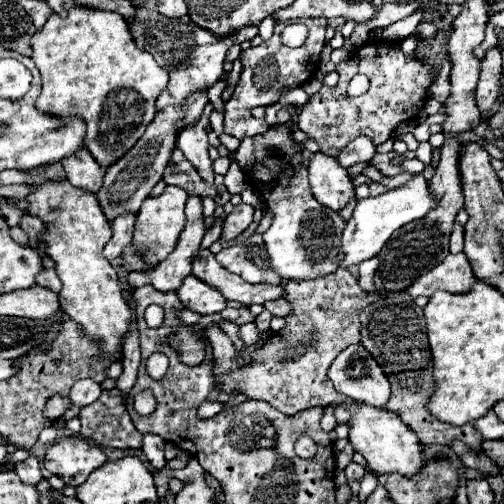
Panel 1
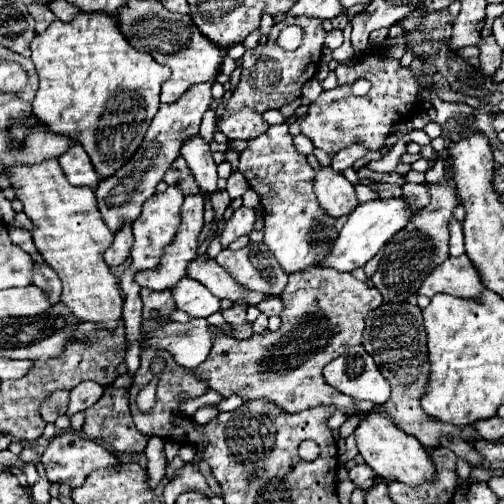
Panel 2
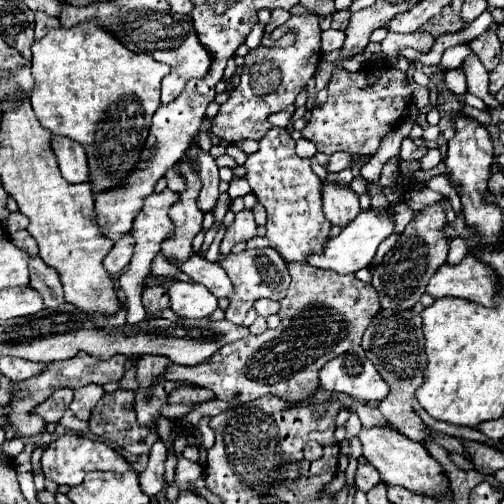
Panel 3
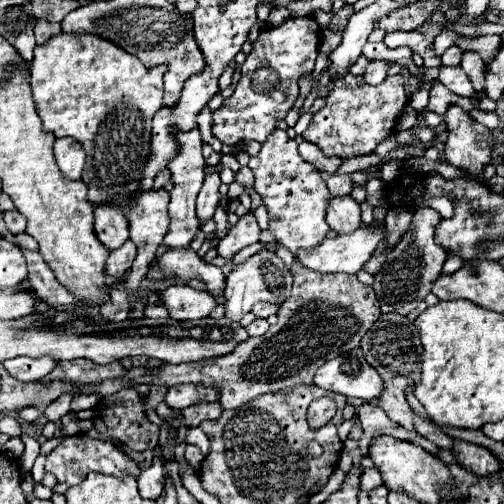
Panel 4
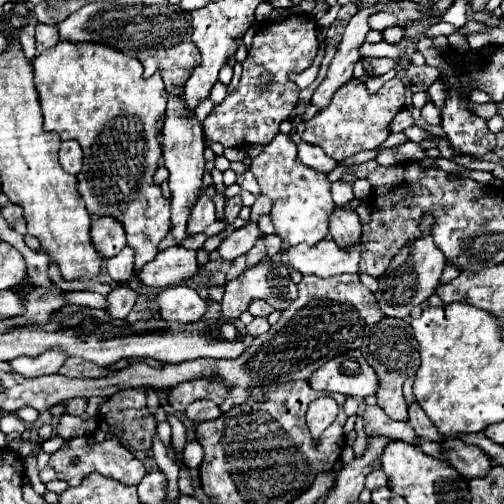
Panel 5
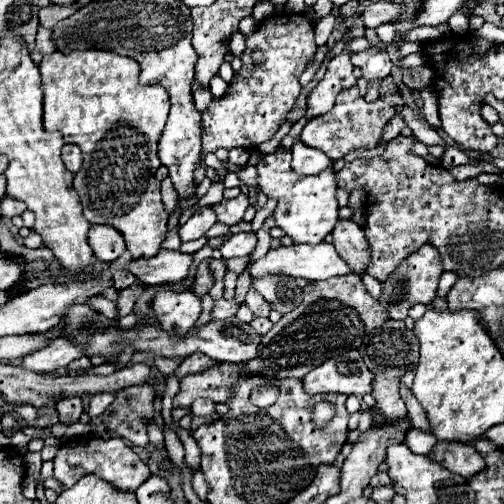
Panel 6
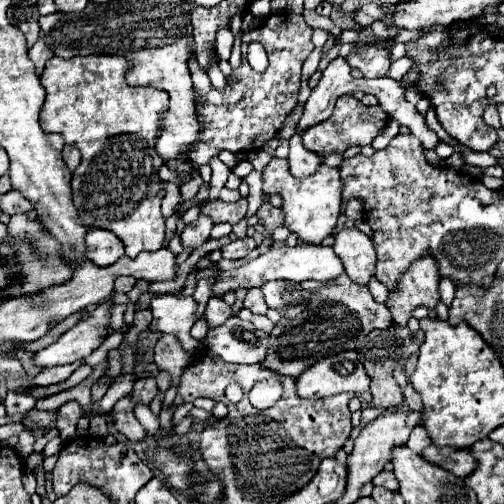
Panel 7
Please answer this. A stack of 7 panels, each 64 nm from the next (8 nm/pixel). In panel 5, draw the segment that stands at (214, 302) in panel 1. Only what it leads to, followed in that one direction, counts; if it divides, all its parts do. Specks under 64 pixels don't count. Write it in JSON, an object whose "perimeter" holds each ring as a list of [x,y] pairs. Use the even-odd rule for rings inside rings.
{"perimeter":[[[168,286],[158,296],[160,304],[160,316],[164,320],[178,320],[178,322],[196,322],[200,320],[210,300],[202,298],[194,288],[190,286]]]}

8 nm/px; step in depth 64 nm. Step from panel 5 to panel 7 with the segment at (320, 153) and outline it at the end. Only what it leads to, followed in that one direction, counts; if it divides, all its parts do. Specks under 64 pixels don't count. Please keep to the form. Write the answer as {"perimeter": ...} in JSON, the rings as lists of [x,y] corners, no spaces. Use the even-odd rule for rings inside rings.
{"perimeter":[[[294,134],[290,138],[290,156],[288,156],[288,162],[290,162],[290,172],[294,176],[310,176],[312,172],[316,172],[316,168],[322,166],[324,162],[324,156],[316,154],[316,152],[308,152],[302,142],[300,142],[300,134]]]}

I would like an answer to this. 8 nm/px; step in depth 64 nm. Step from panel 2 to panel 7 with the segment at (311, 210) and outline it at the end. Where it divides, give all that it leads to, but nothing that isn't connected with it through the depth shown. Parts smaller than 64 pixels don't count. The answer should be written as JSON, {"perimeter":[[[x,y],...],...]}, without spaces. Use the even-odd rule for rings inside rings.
{"perimeter":[[[272,158],[266,168],[262,170],[264,178],[264,194],[282,196],[282,212],[284,212],[284,226],[298,236],[298,240],[306,244],[320,244],[326,236],[334,232],[338,214],[340,214],[340,202],[342,202],[342,182],[338,168],[322,166],[316,174],[308,178],[296,178],[288,172],[288,160]]]}

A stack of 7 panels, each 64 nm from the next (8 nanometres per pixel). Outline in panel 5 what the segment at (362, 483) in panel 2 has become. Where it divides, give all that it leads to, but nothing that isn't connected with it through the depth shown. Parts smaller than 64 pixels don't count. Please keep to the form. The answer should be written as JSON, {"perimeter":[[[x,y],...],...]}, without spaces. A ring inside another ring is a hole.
{"perimeter":[[[374,468],[374,470],[366,476],[366,488],[368,488],[368,490],[374,490],[374,488],[378,488],[378,486],[384,486],[386,482],[388,482],[388,480],[386,480],[384,472],[378,470],[378,468]]]}

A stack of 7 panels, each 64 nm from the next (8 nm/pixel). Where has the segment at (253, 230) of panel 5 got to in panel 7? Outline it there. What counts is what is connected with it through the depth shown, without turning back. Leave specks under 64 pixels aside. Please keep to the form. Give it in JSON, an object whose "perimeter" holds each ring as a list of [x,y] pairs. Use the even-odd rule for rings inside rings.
{"perimeter":[[[236,238],[232,242],[228,242],[226,246],[222,246],[222,258],[229,260],[238,260],[244,258],[246,254],[250,254],[256,248],[256,240],[254,238]]]}

